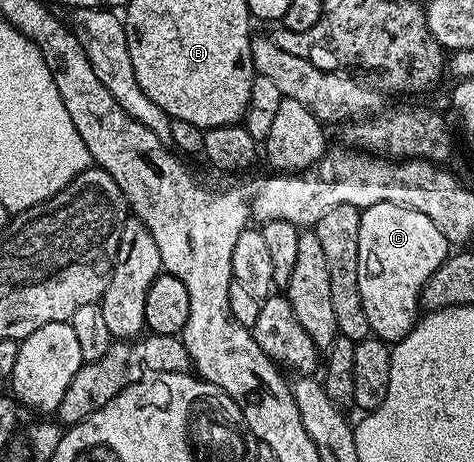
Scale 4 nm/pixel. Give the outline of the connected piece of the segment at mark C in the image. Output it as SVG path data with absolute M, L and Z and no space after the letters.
M373 203L373 207L360 212L359 218L361 219L361 227L357 230L357 287L361 287L361 304L365 306L365 316L369 318L369 327L372 334L381 341L394 343L400 341L405 335L409 335L409 331L419 320L423 288L429 279L429 275L433 275L433 271L437 271L437 267L441 267L443 260L449 255L449 243L445 239L445 235L441 235L441 231L437 231L433 219L421 215L421 211L413 211L409 207L401 207L397 203Z

